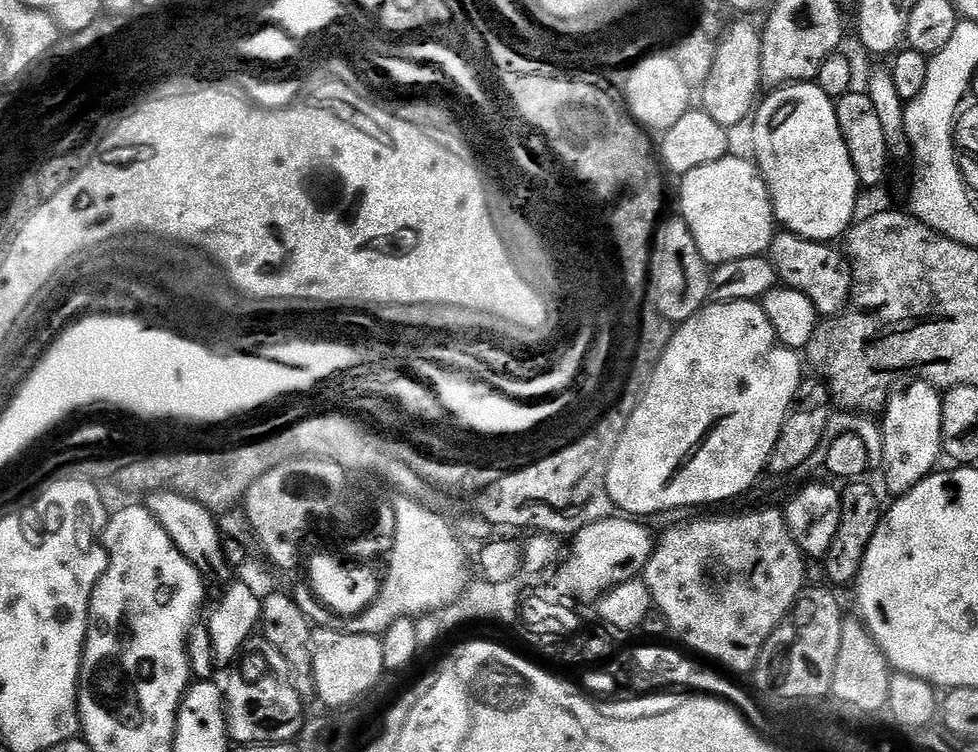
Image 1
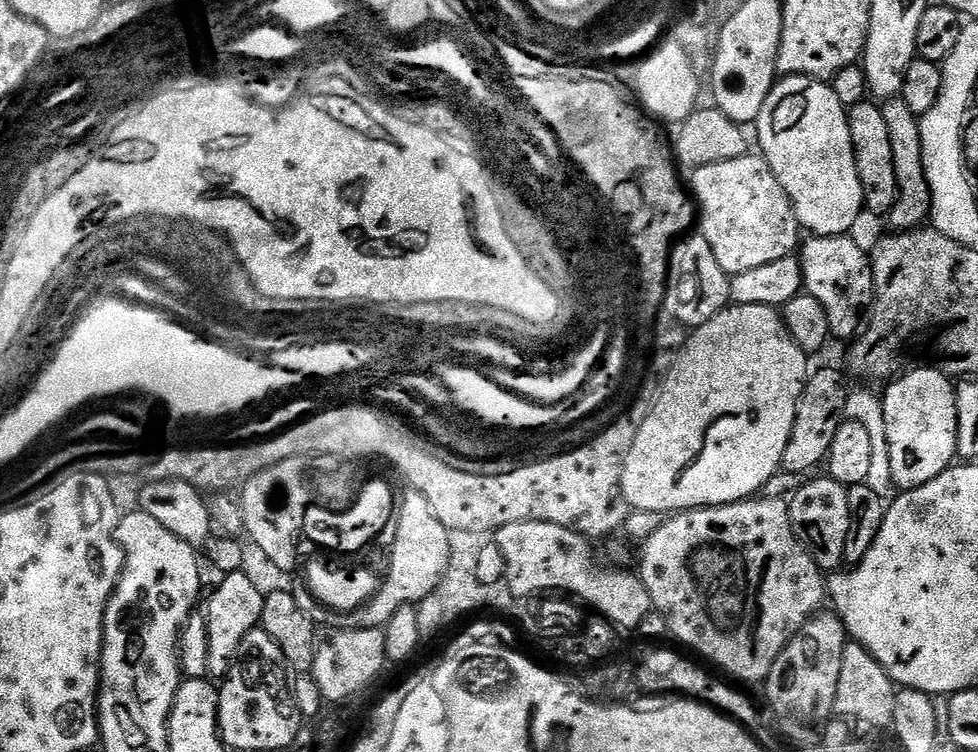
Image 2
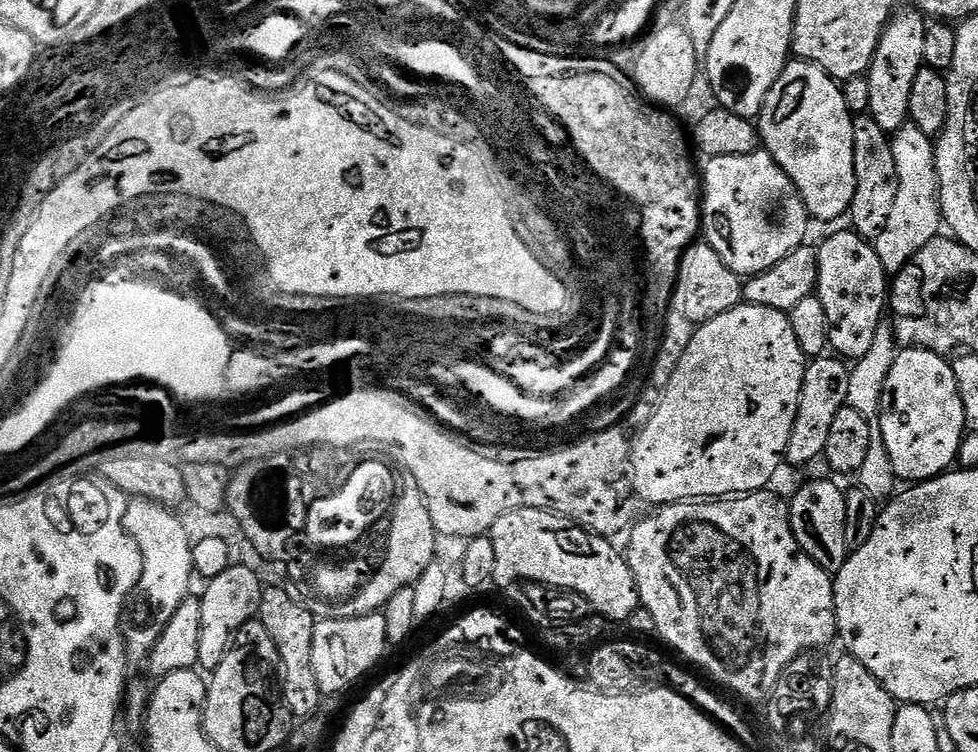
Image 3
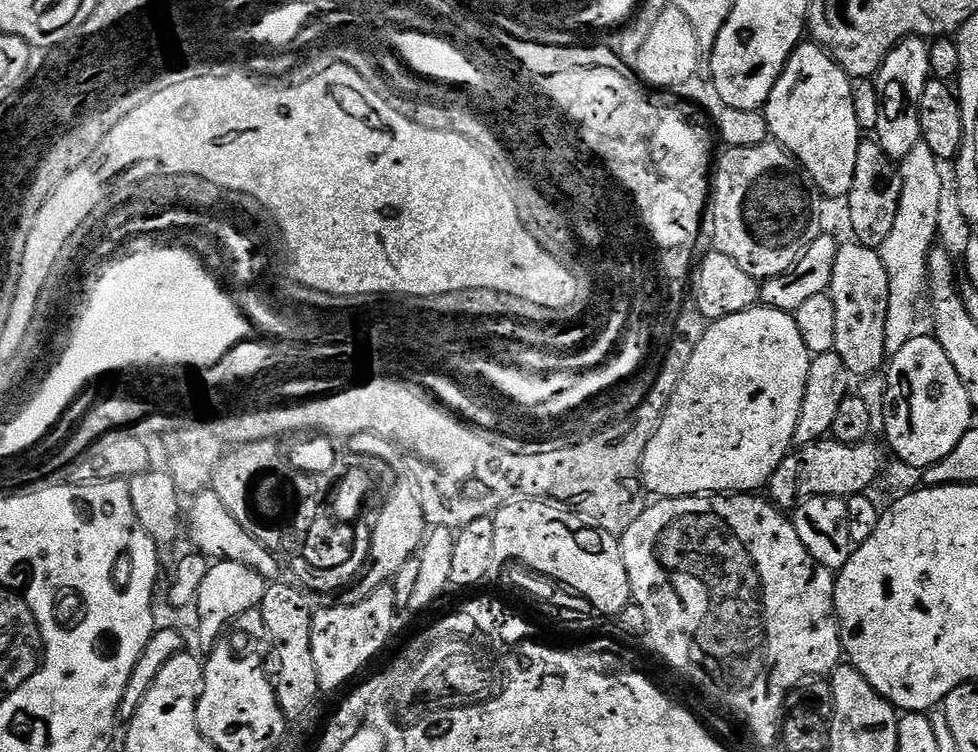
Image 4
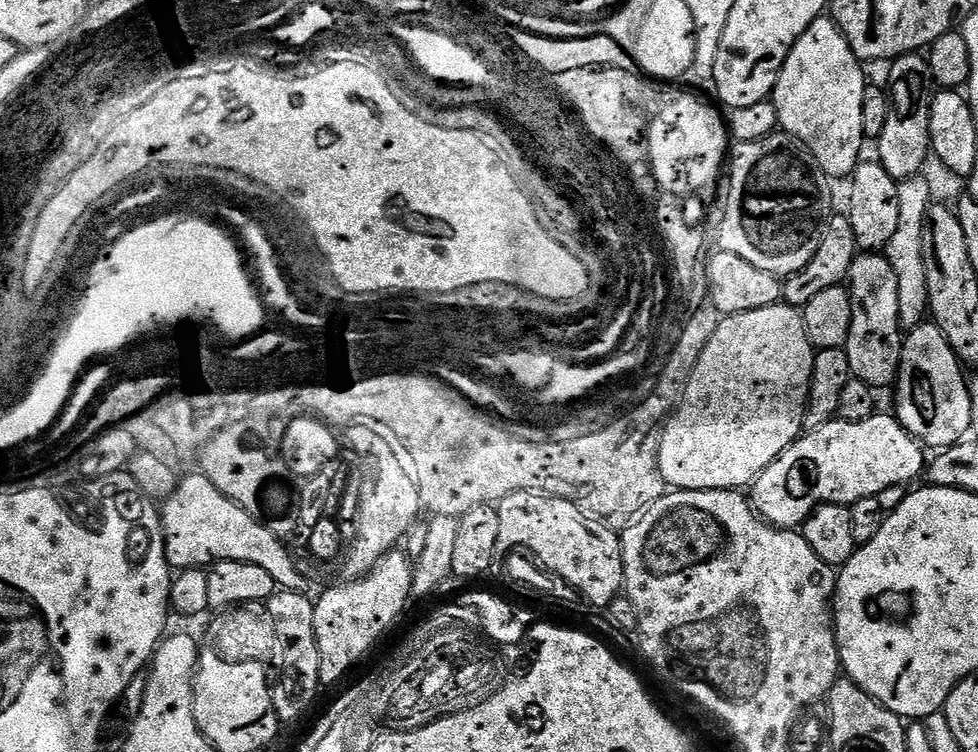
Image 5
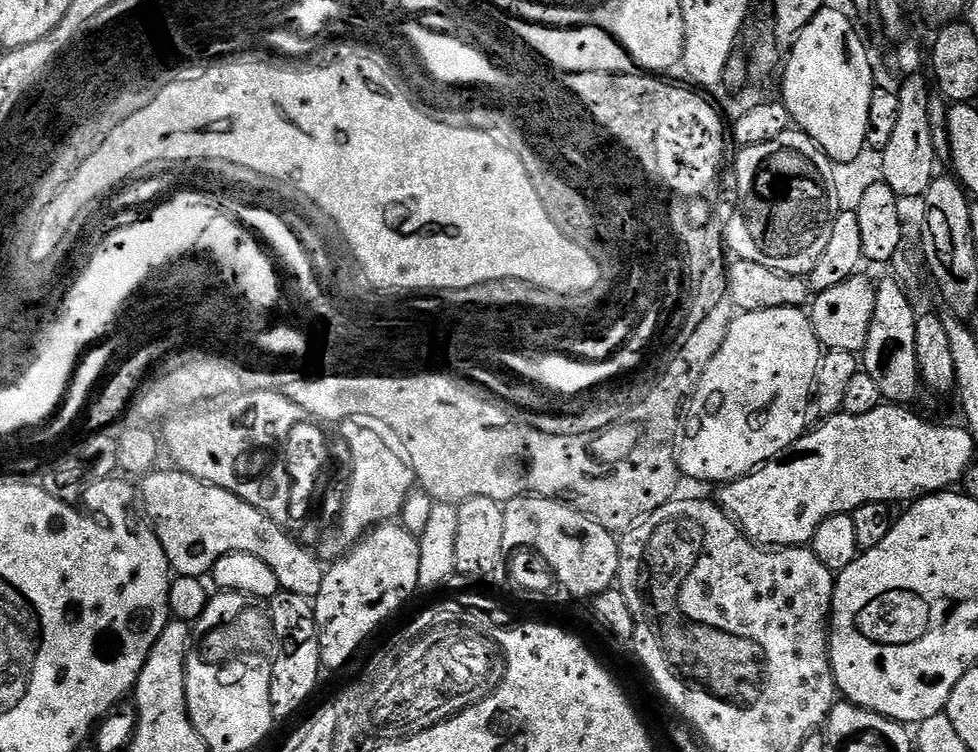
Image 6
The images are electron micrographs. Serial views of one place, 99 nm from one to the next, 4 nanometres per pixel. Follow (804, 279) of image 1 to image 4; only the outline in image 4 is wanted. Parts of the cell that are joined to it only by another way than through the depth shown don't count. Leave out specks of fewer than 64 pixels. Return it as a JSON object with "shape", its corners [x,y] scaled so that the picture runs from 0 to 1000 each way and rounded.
{"shape":[[[878,322],[859,324],[853,343],[853,370],[846,390],[853,402],[853,467],[872,501],[895,500],[906,484],[906,407],[910,402],[910,374],[899,334]]]}

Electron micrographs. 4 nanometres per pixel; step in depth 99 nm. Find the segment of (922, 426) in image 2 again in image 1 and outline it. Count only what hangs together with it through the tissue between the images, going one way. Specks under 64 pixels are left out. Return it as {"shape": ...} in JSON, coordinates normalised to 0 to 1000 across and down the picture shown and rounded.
{"shape":[[[944,508],[929,509],[920,520],[908,535],[902,556],[903,616],[908,620],[906,646],[914,662],[925,660],[956,626],[965,594],[965,533],[962,523]]]}

